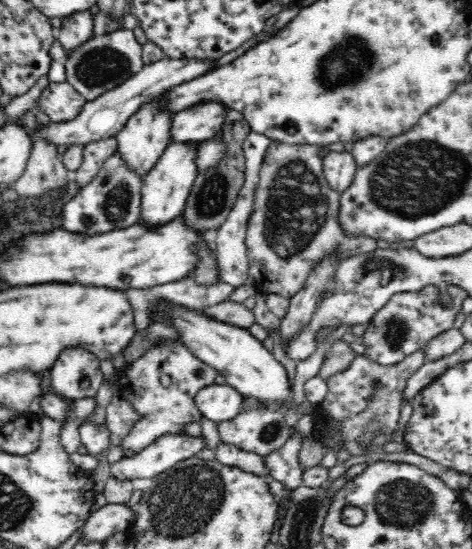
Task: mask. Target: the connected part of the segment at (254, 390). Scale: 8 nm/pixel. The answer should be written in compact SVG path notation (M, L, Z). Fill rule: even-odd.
M157 299L152 303L148 303L146 305L146 321L147 323L170 325L176 331L176 341L180 341L196 359L202 361L205 365L210 365L220 377L225 378L226 385L236 389L243 396L253 396L253 398L257 398L257 400L261 400L265 404L275 404L275 406L291 398L290 382L288 381L286 369L262 345L262 342L250 335L248 329L214 320L214 318L210 318L198 310L176 305L168 301L168 299Z

